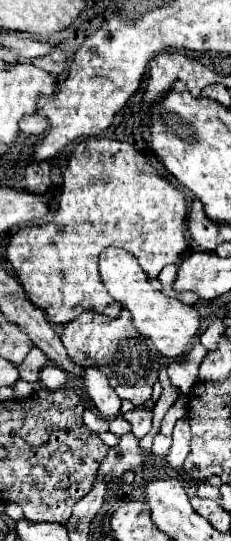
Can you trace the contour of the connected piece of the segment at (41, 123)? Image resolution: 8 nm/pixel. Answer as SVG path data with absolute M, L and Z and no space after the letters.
M28 115L20 121L20 131L26 135L40 135L46 131L46 127L48 127L48 121L40 115Z

